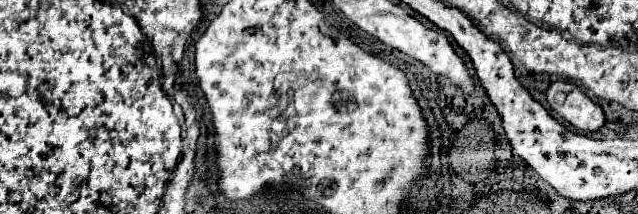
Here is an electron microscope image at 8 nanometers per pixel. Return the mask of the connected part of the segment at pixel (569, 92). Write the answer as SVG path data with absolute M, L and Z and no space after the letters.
M568 80L552 82L546 96L550 108L560 118L584 132L596 132L606 124L602 106L588 98L576 84Z

